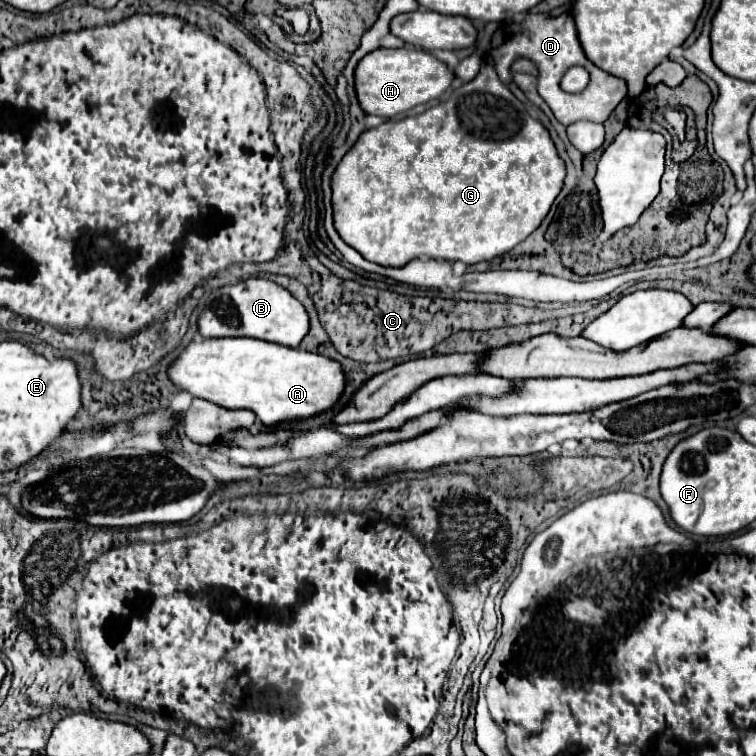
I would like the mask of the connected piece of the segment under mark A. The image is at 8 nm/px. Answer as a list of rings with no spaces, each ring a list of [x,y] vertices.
[[[194,338],[184,352],[166,370],[170,382],[194,398],[204,398],[228,410],[252,410],[262,424],[272,426],[296,418],[310,418],[330,408],[344,390],[344,372],[338,362],[304,350],[286,348],[280,344],[256,338]]]

